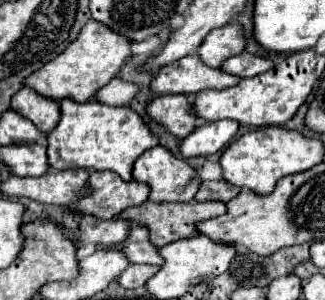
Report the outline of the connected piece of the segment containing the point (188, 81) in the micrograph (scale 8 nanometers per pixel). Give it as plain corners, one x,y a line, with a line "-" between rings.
187,55
179,61
161,67
151,81
151,91
155,95
167,93
193,95
199,93
201,89
233,87
237,85
237,81
241,81
241,77
233,77
231,73
223,73
223,69
209,67
197,55

